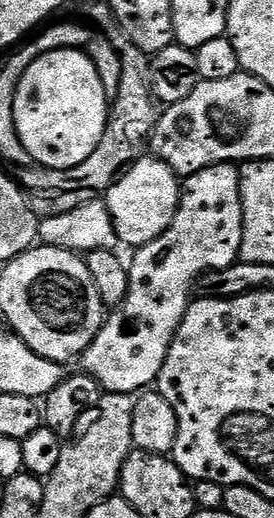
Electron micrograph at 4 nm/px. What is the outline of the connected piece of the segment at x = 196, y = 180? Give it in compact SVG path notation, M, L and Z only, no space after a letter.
M216 164L215 166L207 166L203 170L199 170L195 174L184 177L181 186L181 201L177 207L175 218L171 222L171 226L162 236L155 238L151 242L147 242L144 246L136 249L132 253L133 261L128 261L129 269L129 285L127 286L127 294L125 301L108 313L107 319L102 324L99 334L91 342L89 349L80 357L79 364L82 364L84 375L93 377L98 386L105 392L127 392L130 394L140 393L142 390L148 389L150 386L156 385L159 370L163 370L163 362L167 358L167 350L171 346L171 342L175 338L175 334L181 325L181 319L185 316L185 311L189 308L191 297L195 292L195 285L200 281L201 277L207 272L218 272L227 266L236 264L241 254L241 239L243 238L243 210L241 209L241 174L237 164Z

